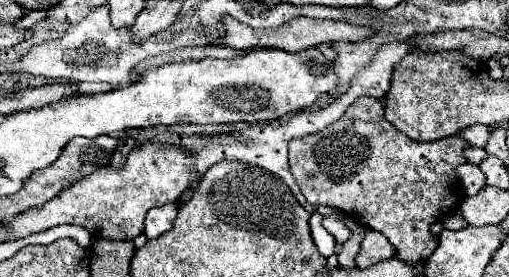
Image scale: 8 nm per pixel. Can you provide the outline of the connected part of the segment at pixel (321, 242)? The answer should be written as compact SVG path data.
M317 211L311 215L311 219L309 219L311 237L313 237L313 241L315 241L317 249L319 249L319 253L321 253L323 257L329 257L329 255L333 255L335 239L333 239L333 235L329 235L329 233L323 229L321 219L323 219L323 215L321 215L321 213L317 213Z

